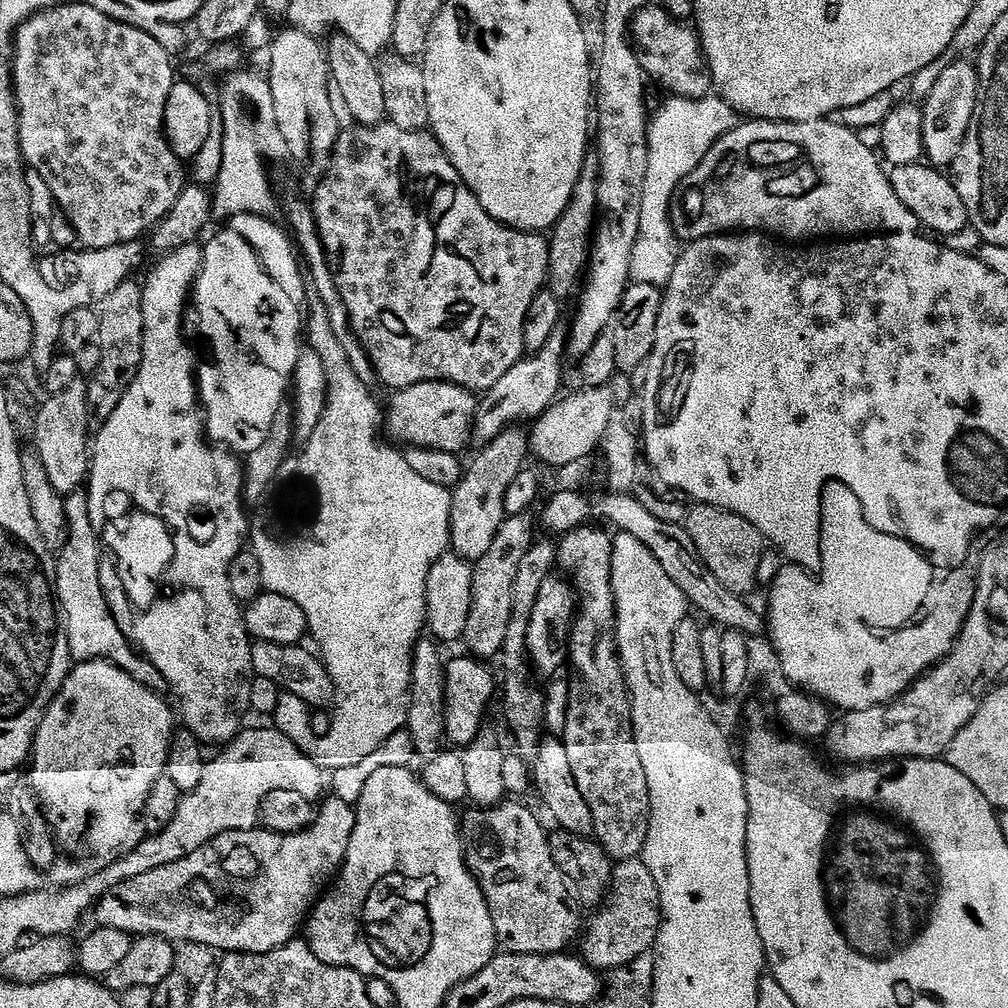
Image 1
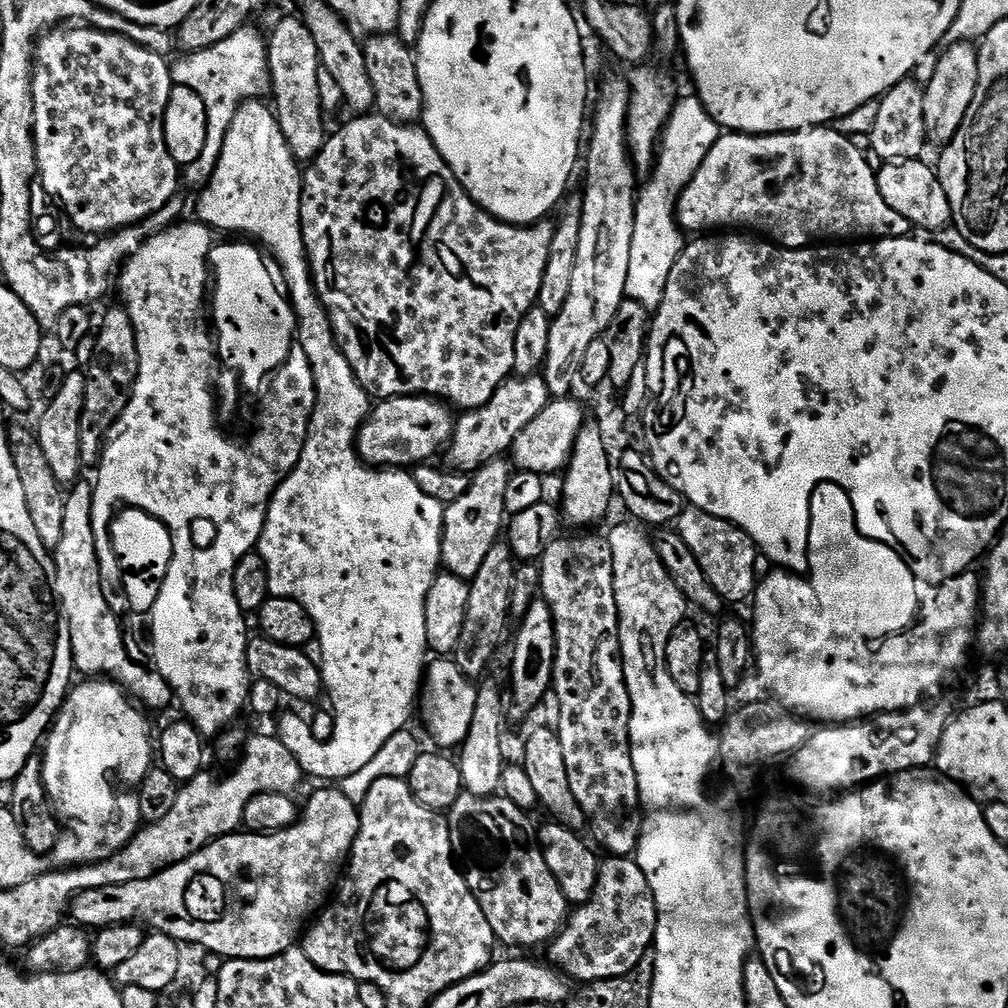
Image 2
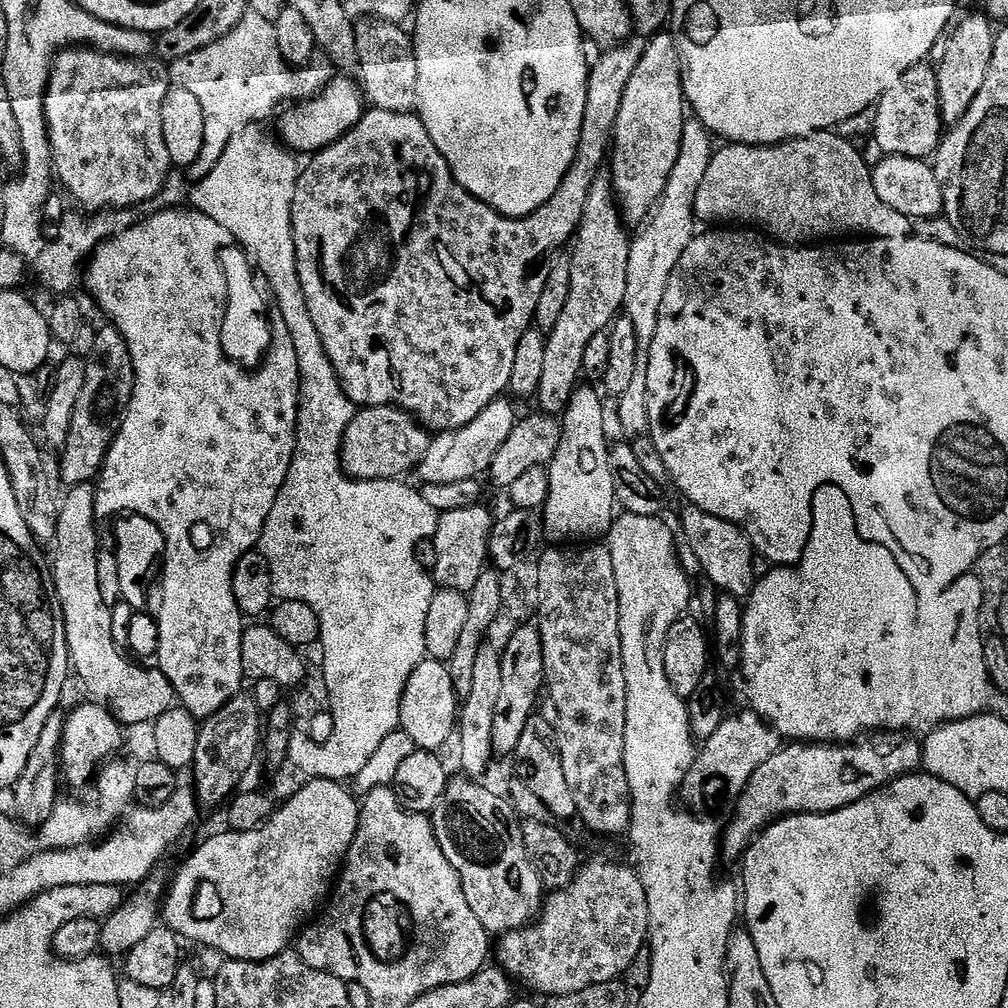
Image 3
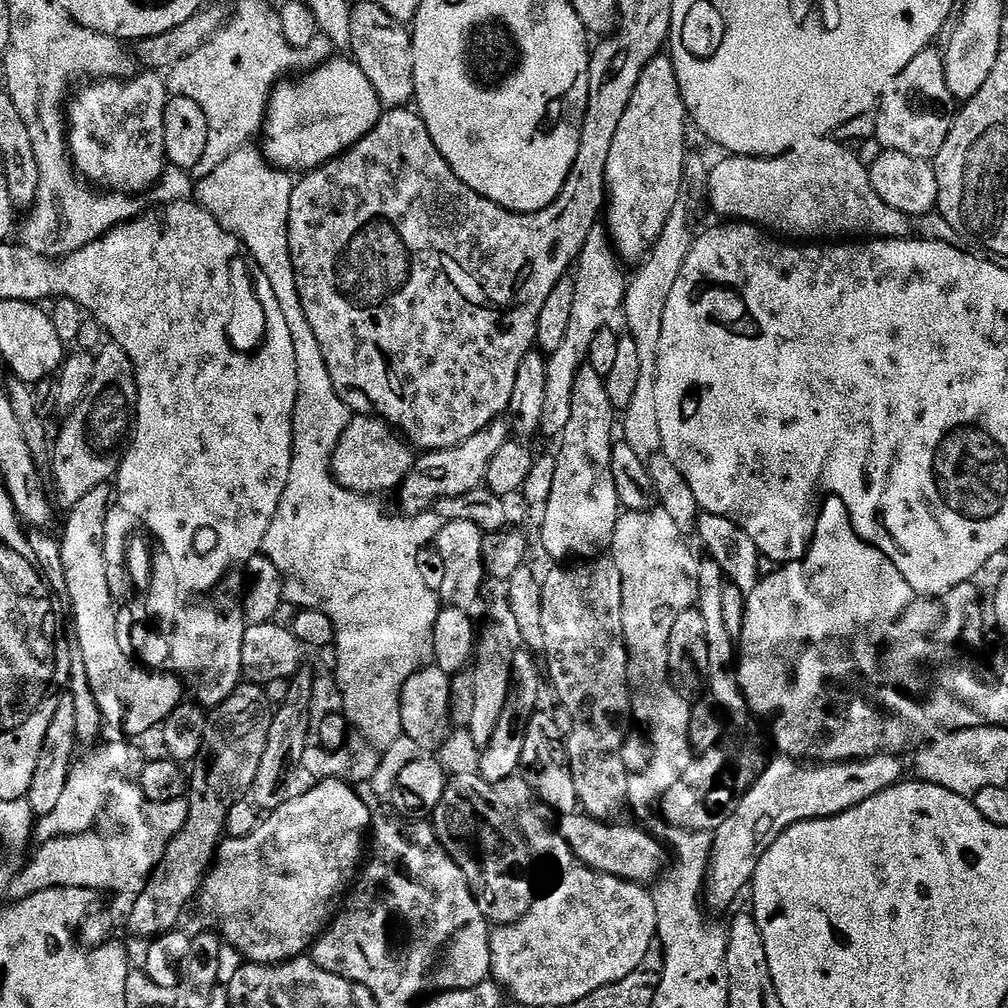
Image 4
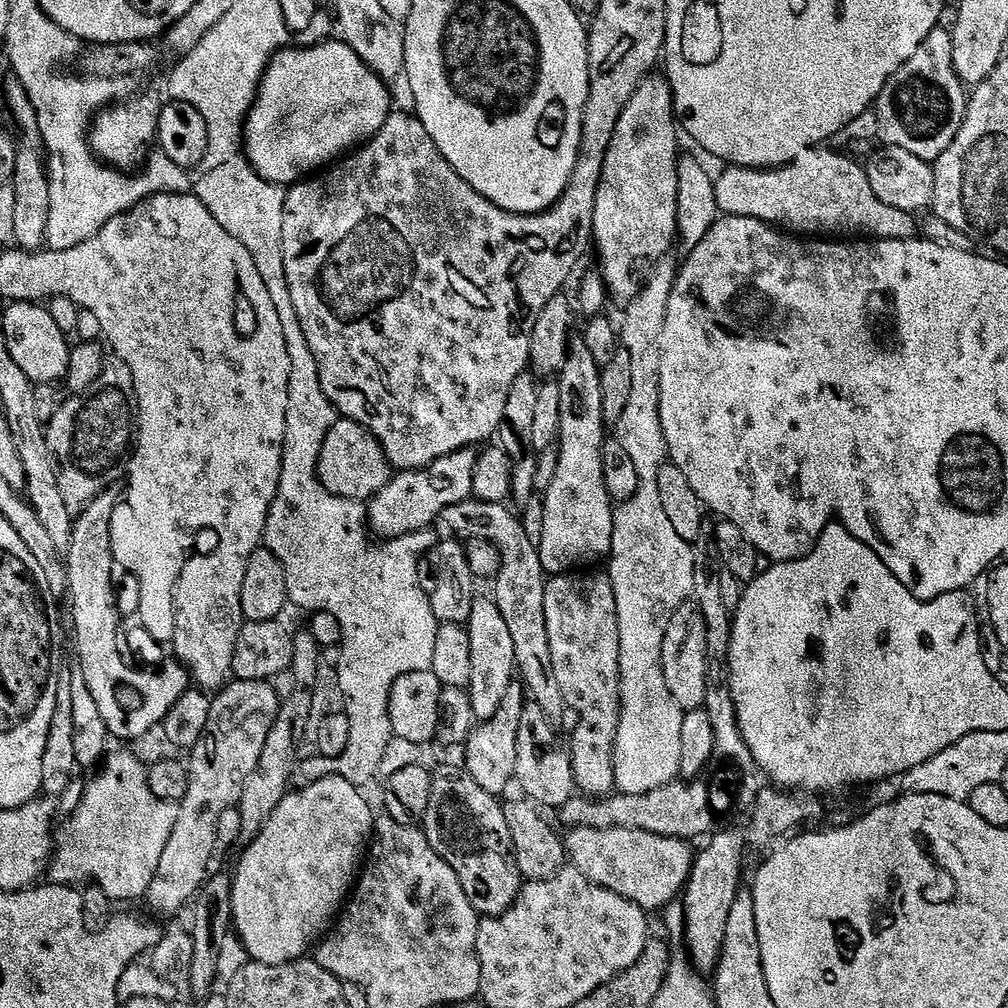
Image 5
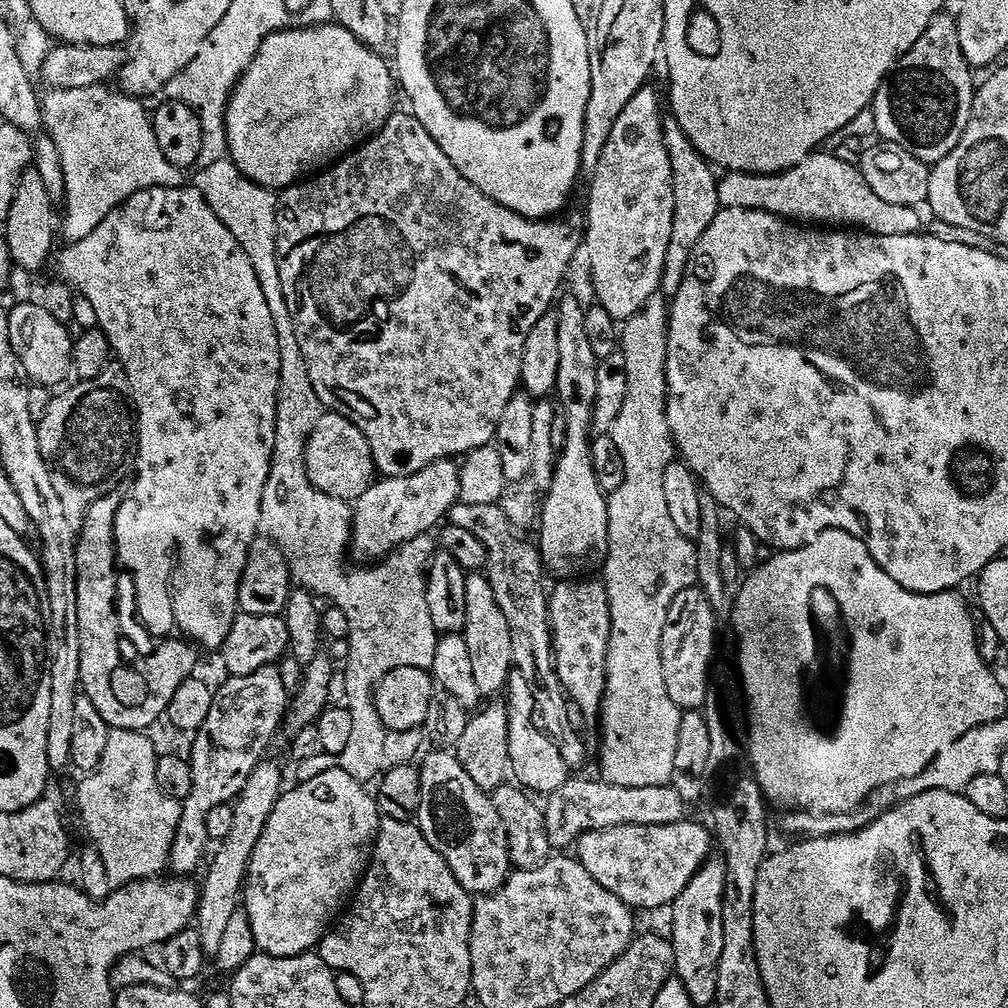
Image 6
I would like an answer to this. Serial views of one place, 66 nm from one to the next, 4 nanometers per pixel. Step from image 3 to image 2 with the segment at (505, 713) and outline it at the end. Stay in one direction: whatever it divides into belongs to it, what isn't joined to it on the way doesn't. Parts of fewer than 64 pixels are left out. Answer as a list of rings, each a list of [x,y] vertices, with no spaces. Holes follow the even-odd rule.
[[[543,598],[536,601],[524,612],[520,625],[516,628],[516,641],[512,644],[512,704],[507,705],[509,721],[524,720],[540,704],[544,695],[549,695],[554,674],[556,657],[556,635],[554,634],[554,614]]]

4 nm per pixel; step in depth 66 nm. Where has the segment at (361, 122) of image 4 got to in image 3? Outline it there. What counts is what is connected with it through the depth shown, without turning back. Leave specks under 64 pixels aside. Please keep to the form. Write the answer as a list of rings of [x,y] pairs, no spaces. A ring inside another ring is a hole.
[[[352,78],[342,79],[346,80],[330,81],[325,86],[324,93],[317,100],[308,100],[305,104],[290,109],[289,112],[279,113],[279,116],[281,115],[279,139],[293,153],[315,154],[320,152],[323,148],[328,148],[334,142],[341,140],[363,118],[366,111],[366,97],[361,85],[357,81],[355,84],[354,81],[348,80]]]

